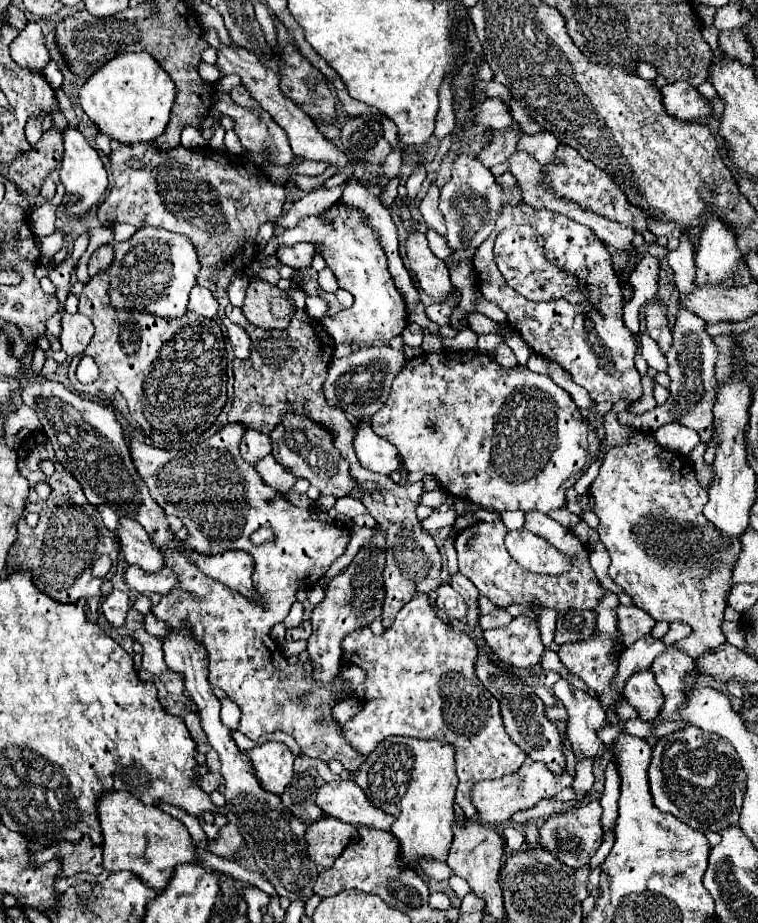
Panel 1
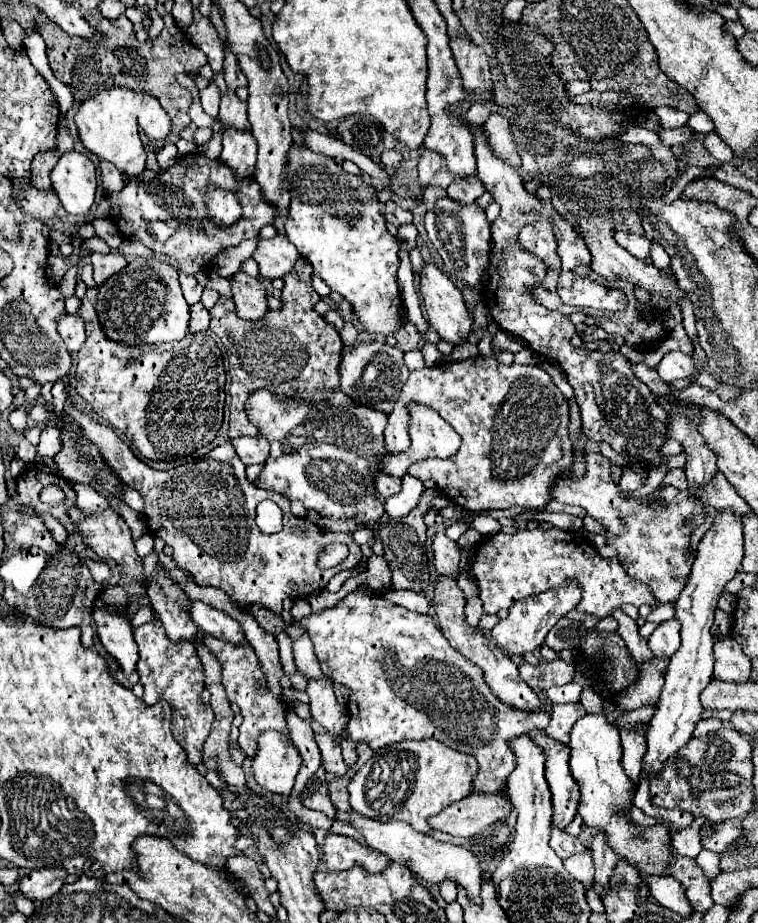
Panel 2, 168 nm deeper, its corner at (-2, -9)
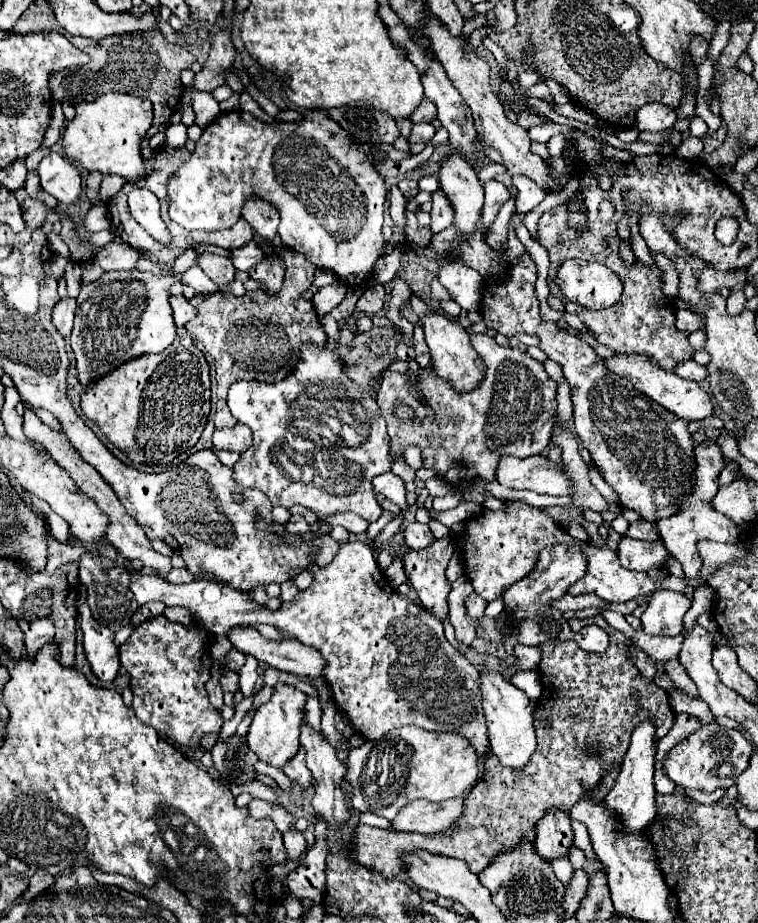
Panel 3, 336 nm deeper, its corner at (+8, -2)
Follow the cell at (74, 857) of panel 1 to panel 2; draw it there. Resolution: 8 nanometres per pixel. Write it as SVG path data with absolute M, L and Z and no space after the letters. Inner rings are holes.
M44 867L44 869L28 871L18 883L20 883L20 891L26 895L26 899L46 901L62 889L66 877L68 877L68 873L60 867Z

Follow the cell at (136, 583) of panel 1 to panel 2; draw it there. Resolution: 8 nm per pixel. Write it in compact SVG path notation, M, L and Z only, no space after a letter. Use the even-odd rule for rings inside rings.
M190 601L190 617L192 621L204 631L204 633L210 633L210 635L216 635L218 639L224 639L224 641L230 641L230 643L242 643L246 645L246 637L244 637L244 631L240 627L240 623L236 623L230 615L226 615L224 611L220 609L214 609L202 601Z

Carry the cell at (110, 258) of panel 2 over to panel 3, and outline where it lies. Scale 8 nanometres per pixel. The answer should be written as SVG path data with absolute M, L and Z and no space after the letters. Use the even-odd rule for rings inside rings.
M110 242L96 254L94 262L100 264L104 270L134 270L138 252L128 244L116 244Z

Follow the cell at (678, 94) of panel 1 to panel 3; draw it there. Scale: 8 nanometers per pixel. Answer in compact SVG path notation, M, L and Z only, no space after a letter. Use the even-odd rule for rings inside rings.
M658 102L646 104L636 112L636 128L640 132L660 132L672 128L676 120L678 120L676 112Z

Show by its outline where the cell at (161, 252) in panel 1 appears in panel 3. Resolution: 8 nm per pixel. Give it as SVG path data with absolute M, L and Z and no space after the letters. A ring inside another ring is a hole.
M106 272L100 280L82 286L78 296L78 312L70 334L70 346L76 356L76 370L82 388L110 374L118 366L146 354L164 352L176 338L176 326L170 312L168 288L178 282L170 276L154 276L152 272Z

